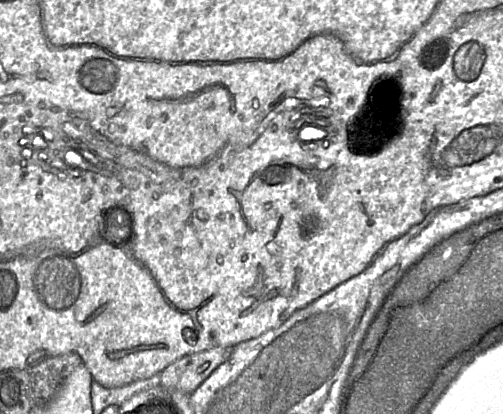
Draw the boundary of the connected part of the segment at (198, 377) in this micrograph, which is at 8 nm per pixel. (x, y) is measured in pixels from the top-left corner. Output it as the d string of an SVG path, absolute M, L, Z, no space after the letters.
M217 347L180 358L160 374L160 386L190 395L222 363L227 361L233 347Z

